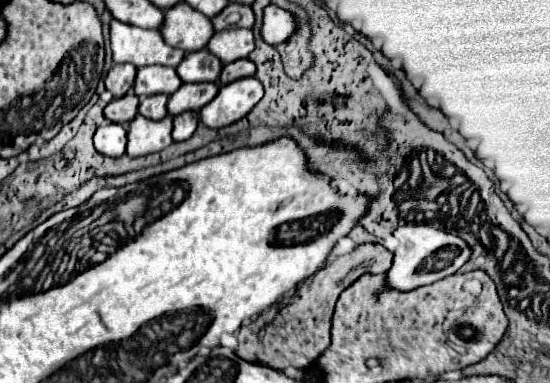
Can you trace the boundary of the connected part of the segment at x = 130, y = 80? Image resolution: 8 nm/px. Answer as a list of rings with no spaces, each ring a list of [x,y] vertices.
[[[117,64],[107,74],[105,86],[115,98],[121,98],[123,94],[127,94],[133,88],[135,76],[137,76],[137,68],[133,64]]]

